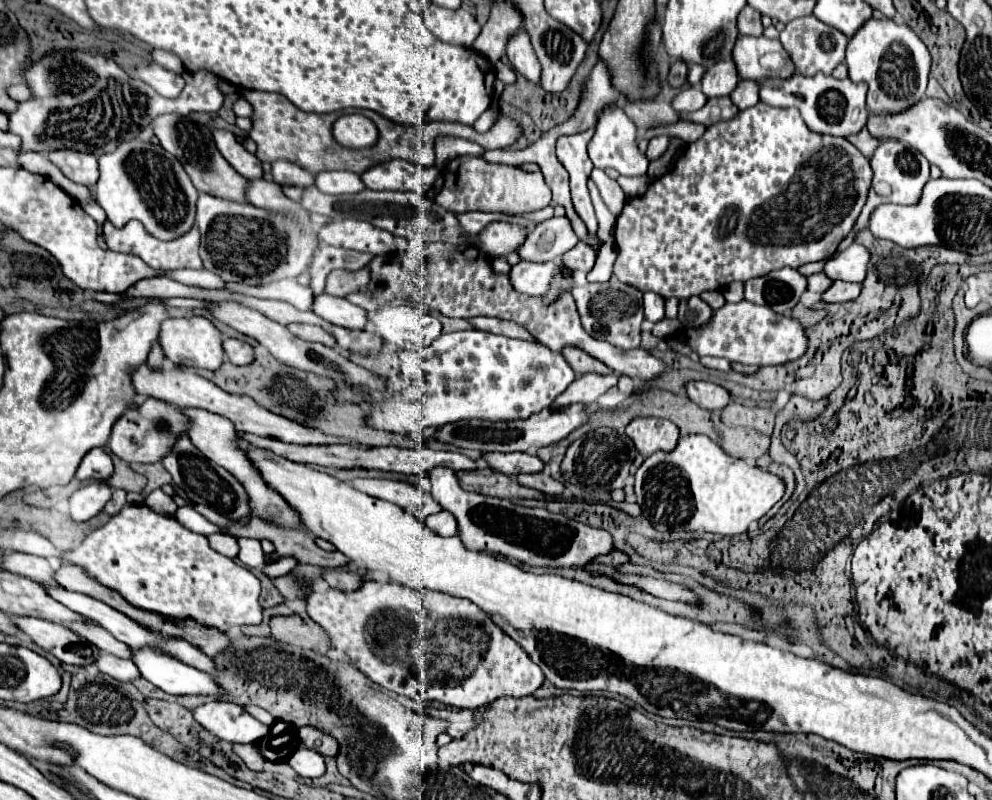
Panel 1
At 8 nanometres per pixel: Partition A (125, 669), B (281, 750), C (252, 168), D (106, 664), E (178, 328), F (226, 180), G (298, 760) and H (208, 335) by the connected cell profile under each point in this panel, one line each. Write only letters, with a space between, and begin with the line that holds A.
A D
B
C
E H
F
G

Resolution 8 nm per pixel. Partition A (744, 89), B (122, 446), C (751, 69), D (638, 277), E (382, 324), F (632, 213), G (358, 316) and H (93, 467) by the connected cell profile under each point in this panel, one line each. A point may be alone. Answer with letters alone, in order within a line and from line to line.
A
B
C
D F
E
G
H

